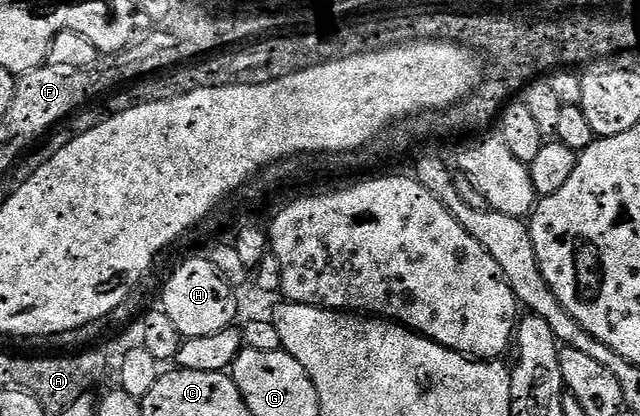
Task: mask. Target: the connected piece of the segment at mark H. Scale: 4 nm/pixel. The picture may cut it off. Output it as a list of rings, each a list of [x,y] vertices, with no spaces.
[[[205,255],[186,260],[170,276],[162,292],[161,311],[172,318],[176,330],[185,339],[204,338],[208,334],[220,334],[220,330],[231,327],[238,316],[238,300],[235,289],[216,270],[216,266]]]

